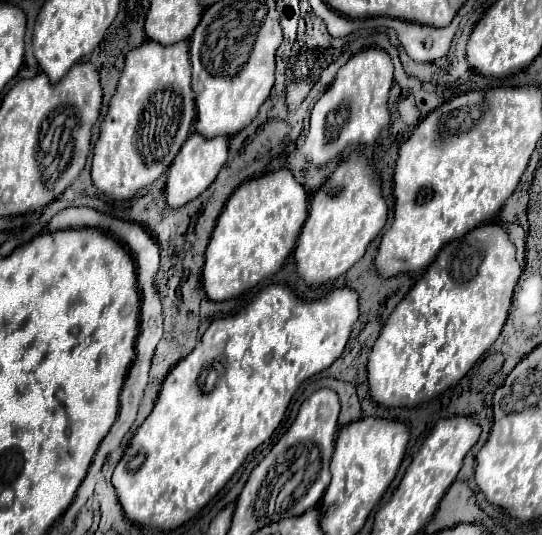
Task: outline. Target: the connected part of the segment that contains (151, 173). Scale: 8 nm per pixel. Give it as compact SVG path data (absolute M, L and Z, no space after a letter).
M145 40L125 56L117 90L93 150L93 184L115 200L129 200L171 166L191 132L193 118L195 96L191 90L189 44L161 46Z

